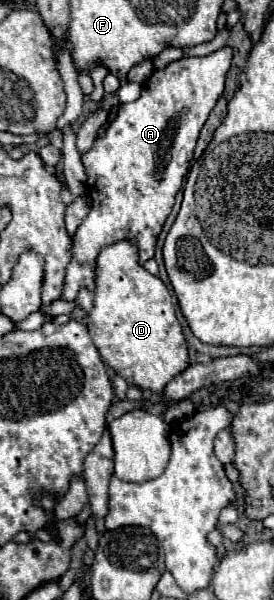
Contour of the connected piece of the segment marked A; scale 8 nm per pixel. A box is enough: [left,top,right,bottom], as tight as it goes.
[62,45,232,301]

